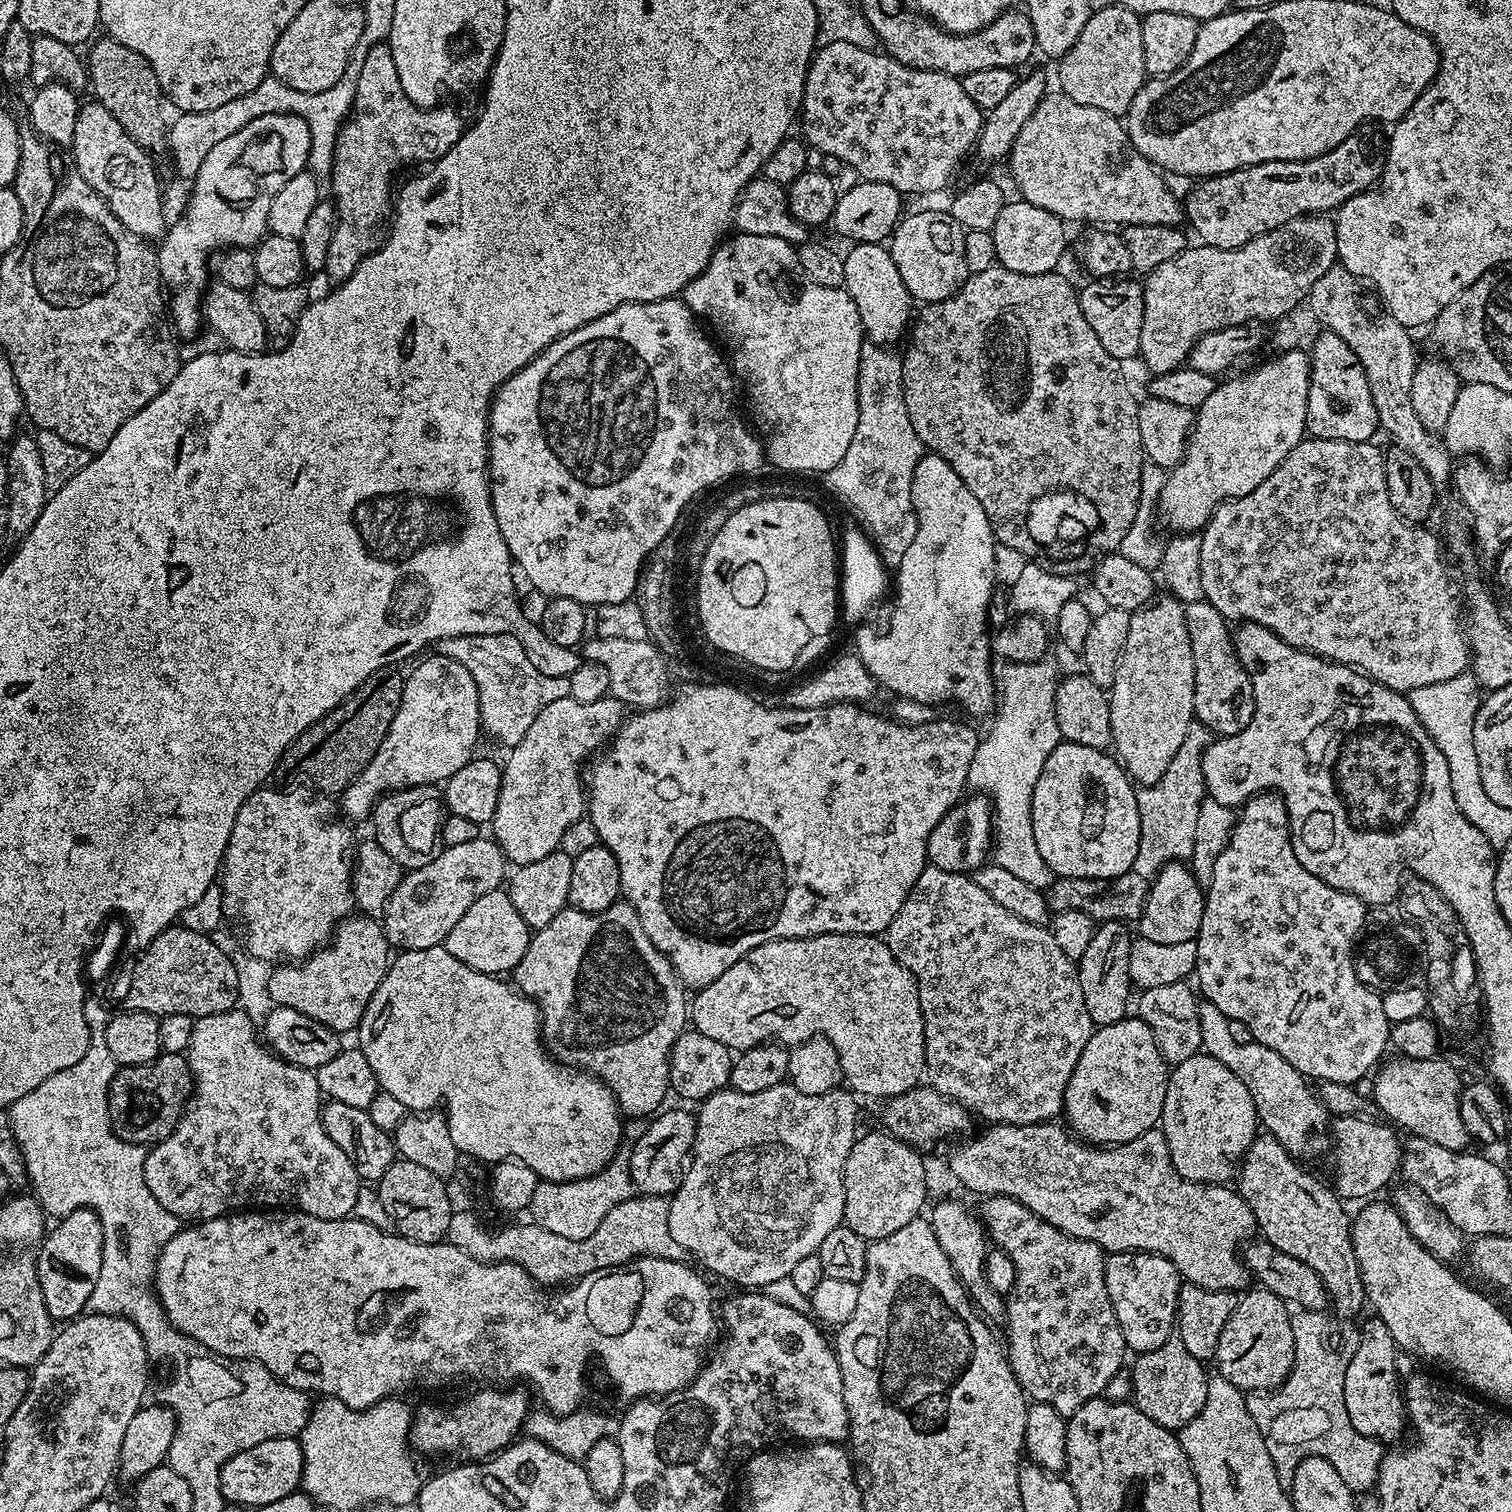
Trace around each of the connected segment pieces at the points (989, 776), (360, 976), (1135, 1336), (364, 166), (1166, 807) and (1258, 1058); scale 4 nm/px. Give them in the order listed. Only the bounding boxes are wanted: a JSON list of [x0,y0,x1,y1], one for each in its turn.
[[968,658,1062,890],[268,914,390,1034],[1104,1252,1182,1354],[323,43,466,285],[1132,725,1210,880],[1198,1002,1330,1154]]

